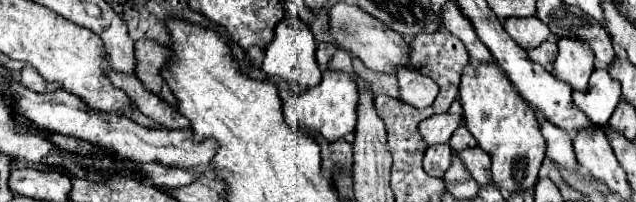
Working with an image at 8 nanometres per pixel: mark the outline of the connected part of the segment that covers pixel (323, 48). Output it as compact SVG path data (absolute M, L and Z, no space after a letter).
M320 43L318 45L318 51L316 51L316 57L318 57L318 63L320 65L326 65L328 59L336 53L336 47L332 43Z

